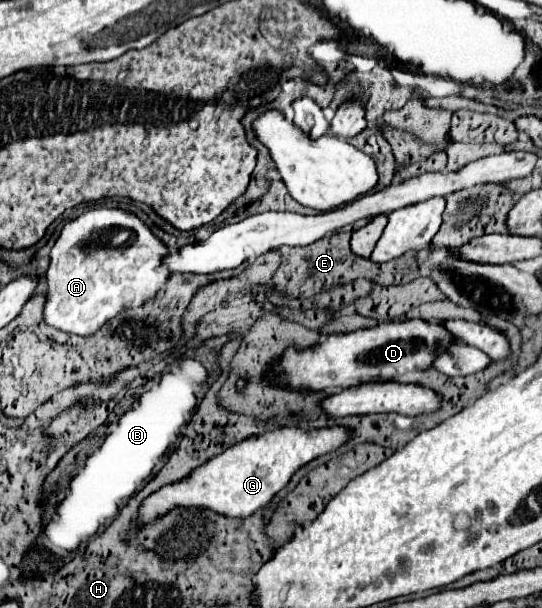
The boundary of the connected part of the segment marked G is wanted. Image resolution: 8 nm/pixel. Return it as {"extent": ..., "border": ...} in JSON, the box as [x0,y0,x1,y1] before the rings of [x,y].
{"extent":[137,425,353,527],"border":[[[341,425],[323,427],[323,429],[315,429],[315,427],[265,429],[263,433],[251,435],[227,447],[223,453],[195,467],[183,479],[153,491],[139,505],[137,525],[143,527],[147,523],[153,523],[155,519],[165,517],[173,509],[191,509],[191,507],[203,507],[227,519],[247,519],[255,511],[267,507],[273,501],[273,497],[289,485],[297,469],[305,467],[307,463],[311,463],[313,459],[325,453],[337,451],[341,445],[345,445],[345,441],[351,435],[353,429]]]}

